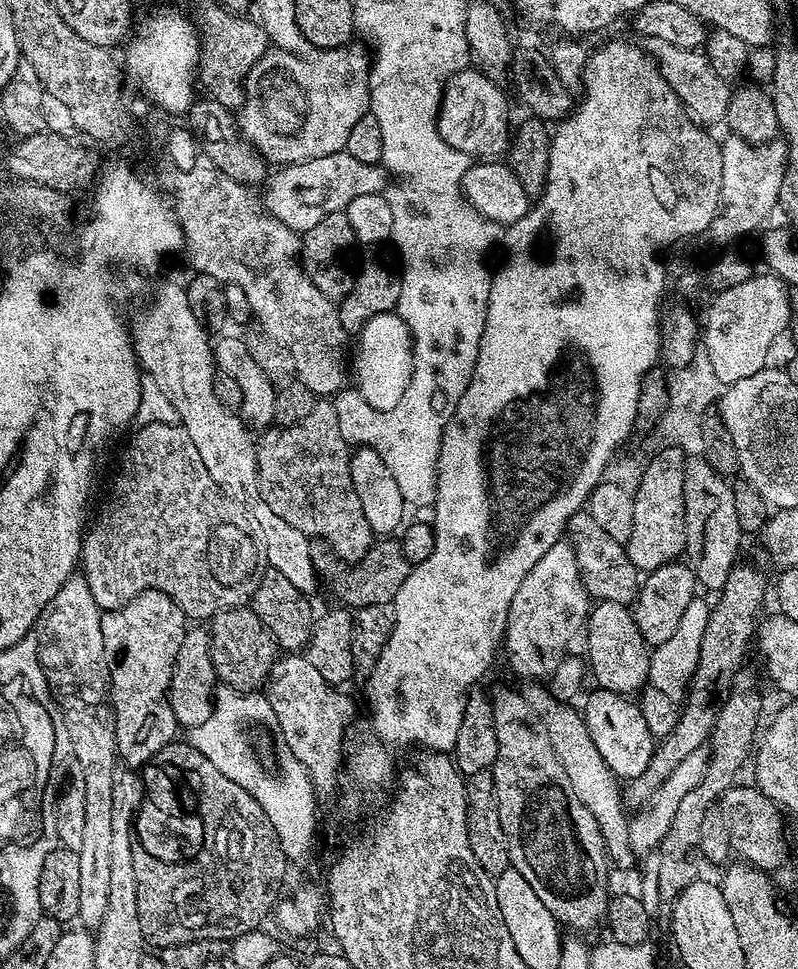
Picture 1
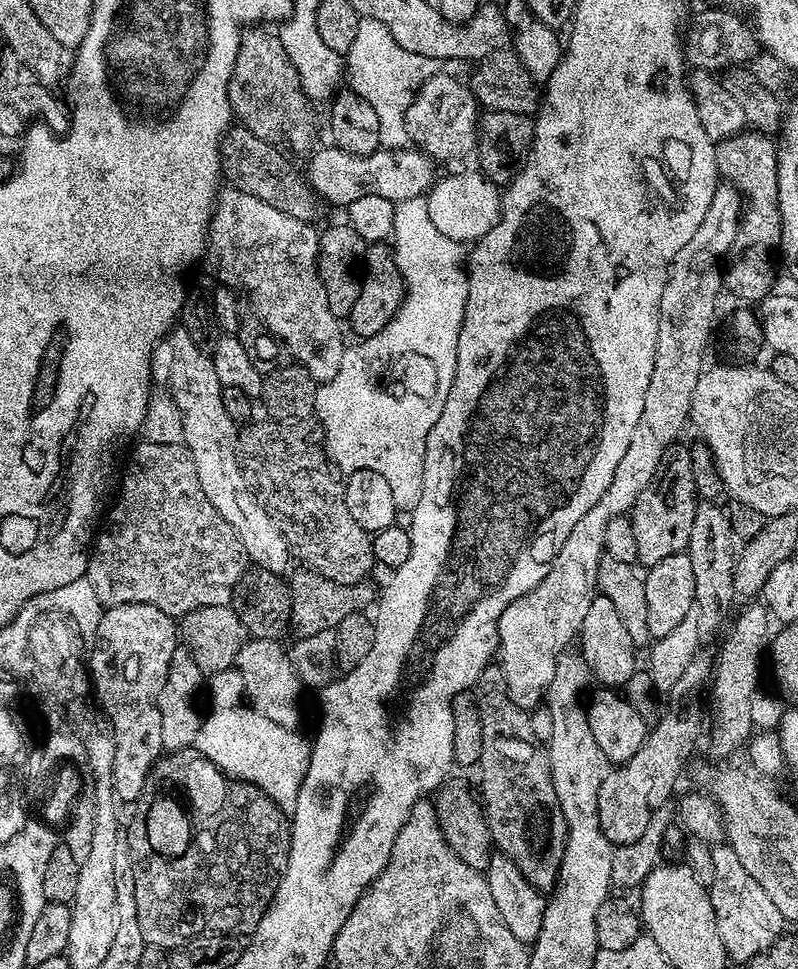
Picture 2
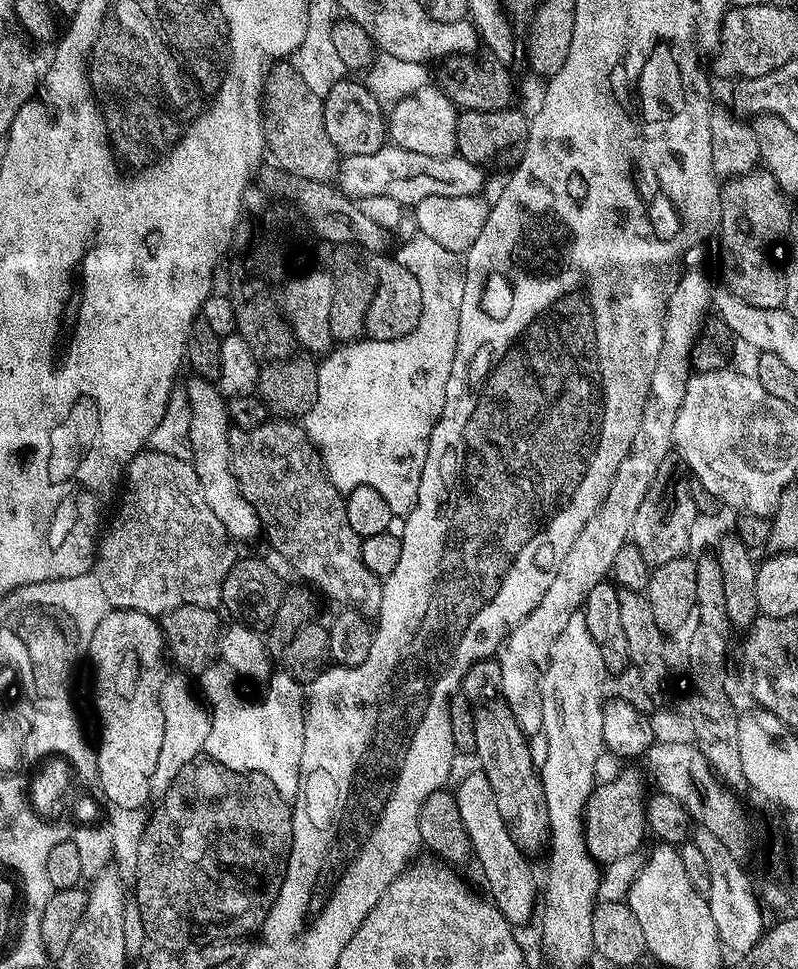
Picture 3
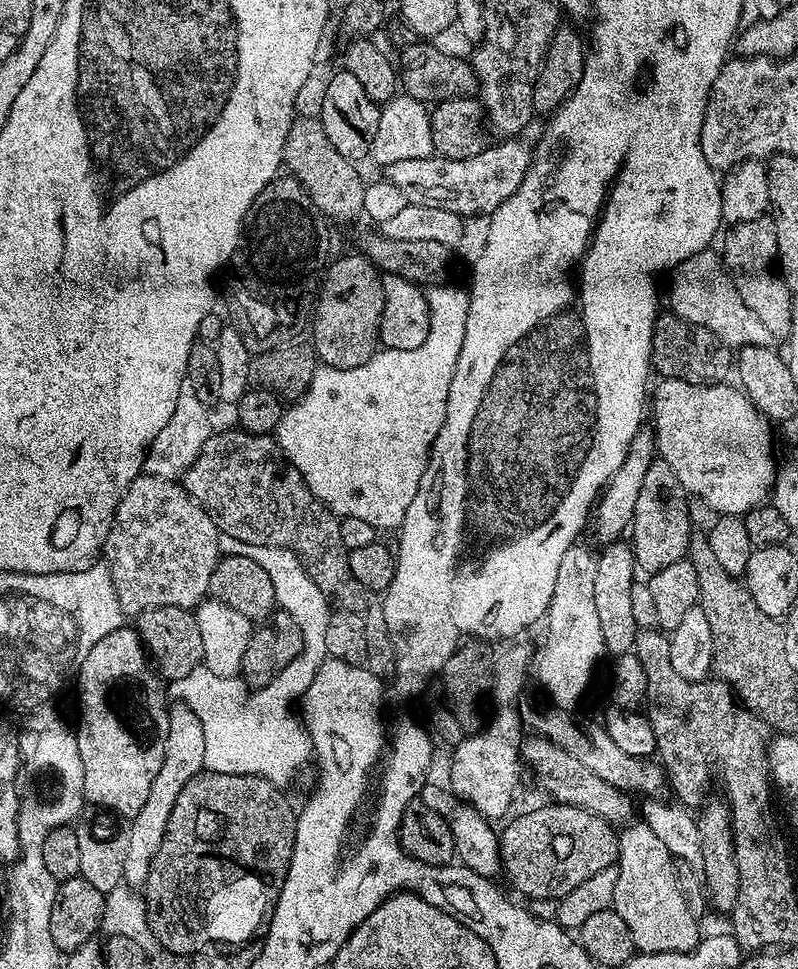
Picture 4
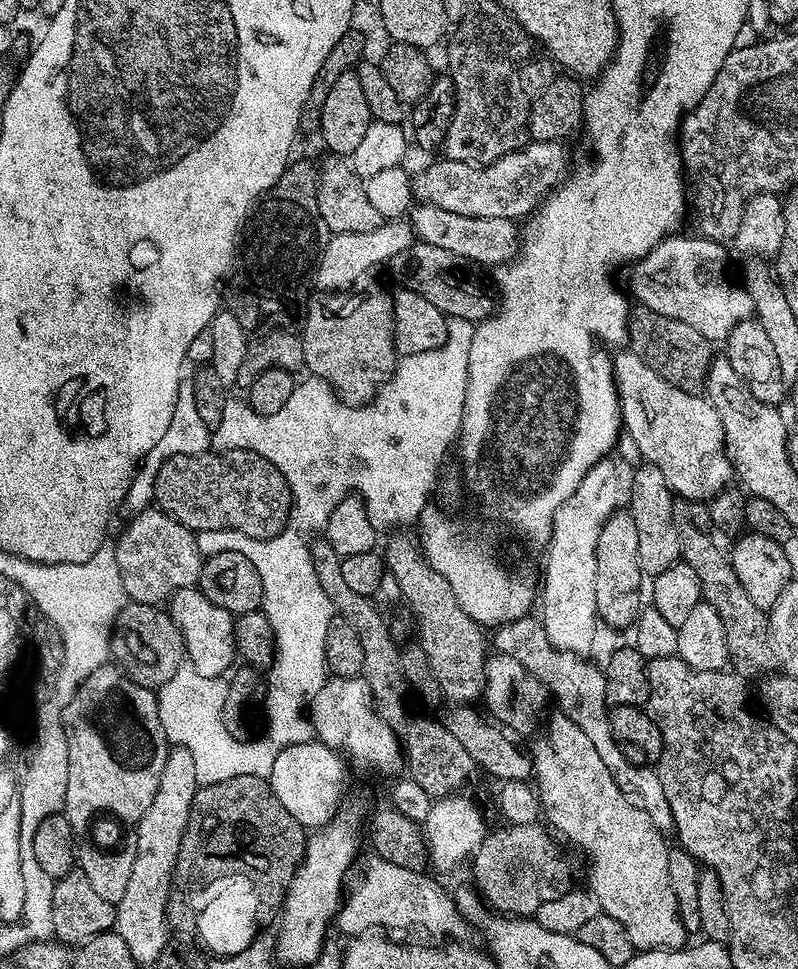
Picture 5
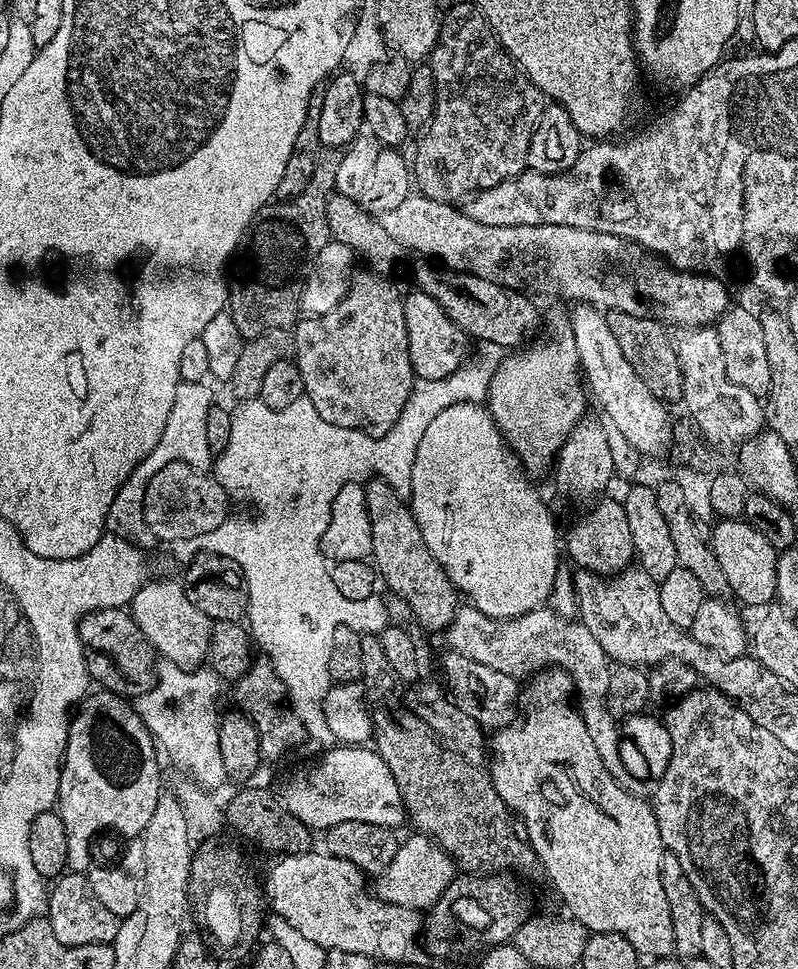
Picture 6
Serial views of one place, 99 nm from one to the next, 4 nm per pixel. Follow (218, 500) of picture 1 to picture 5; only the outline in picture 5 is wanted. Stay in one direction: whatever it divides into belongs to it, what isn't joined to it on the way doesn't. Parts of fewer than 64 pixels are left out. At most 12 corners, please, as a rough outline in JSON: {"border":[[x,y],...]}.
{"border":[[149,506],[114,544],[125,597],[159,605],[199,581],[193,532]]}

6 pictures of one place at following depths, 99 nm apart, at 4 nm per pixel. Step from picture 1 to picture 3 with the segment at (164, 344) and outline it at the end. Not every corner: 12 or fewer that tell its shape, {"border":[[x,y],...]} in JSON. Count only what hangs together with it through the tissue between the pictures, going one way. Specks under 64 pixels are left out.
{"border":[[199,374],[186,389],[188,442],[206,506],[233,541],[261,535],[228,453],[225,397]]}

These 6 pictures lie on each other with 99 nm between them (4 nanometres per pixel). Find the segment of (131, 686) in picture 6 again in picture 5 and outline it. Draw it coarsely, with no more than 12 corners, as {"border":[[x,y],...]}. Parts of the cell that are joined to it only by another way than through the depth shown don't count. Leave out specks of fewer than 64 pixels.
{"border":[[125,603],[110,637],[115,663],[160,689],[185,663],[167,611]]}

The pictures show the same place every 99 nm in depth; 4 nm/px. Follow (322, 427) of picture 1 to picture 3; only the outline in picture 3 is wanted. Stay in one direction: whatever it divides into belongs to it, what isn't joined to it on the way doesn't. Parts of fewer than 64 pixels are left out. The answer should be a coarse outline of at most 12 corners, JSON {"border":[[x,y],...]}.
{"border":[[229,427],[263,535],[326,595],[382,606],[303,427]]}

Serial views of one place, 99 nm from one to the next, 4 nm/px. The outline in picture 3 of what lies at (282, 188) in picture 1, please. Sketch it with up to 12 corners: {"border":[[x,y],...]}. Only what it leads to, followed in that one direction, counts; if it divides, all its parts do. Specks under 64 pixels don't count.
{"border":[[385,146],[343,157],[338,187],[353,201],[386,194],[414,206],[477,195],[485,169],[459,154]]}

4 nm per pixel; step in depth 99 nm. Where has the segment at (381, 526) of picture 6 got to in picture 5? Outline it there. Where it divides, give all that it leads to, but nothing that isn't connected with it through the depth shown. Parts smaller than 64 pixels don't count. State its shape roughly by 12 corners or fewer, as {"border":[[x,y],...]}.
{"border":[[411,531],[382,548],[439,694],[484,695],[481,625]]}

